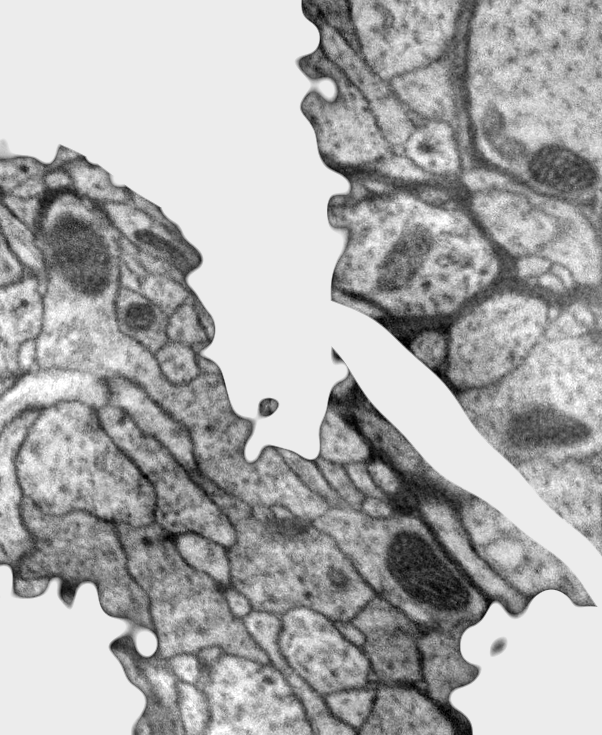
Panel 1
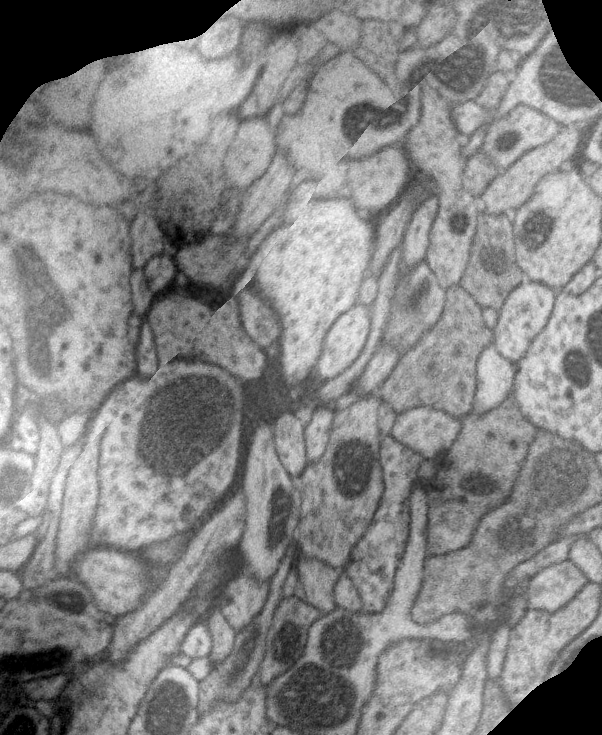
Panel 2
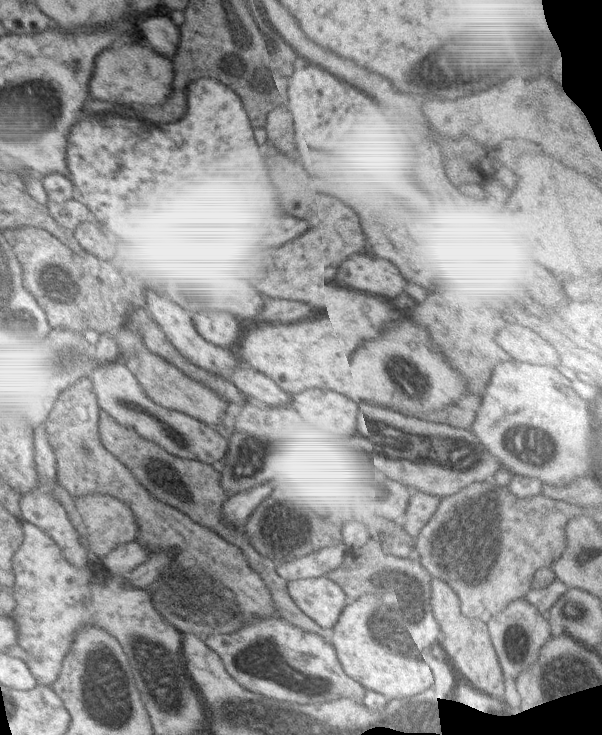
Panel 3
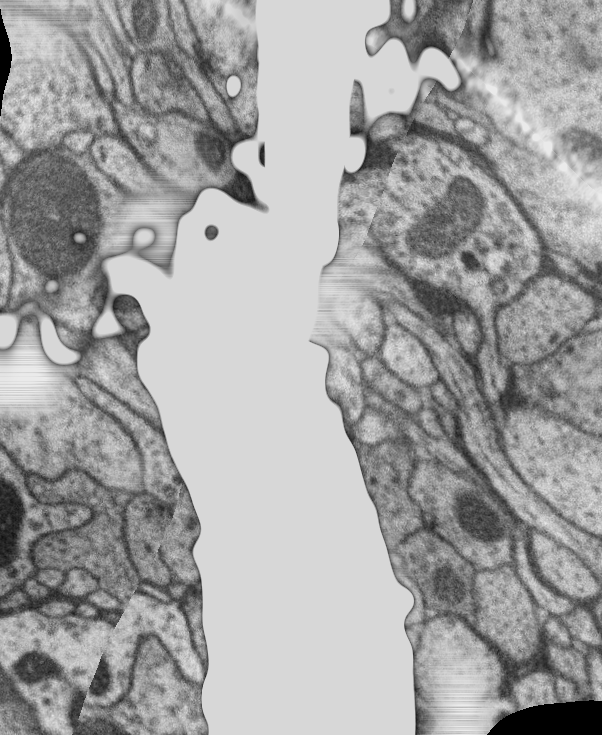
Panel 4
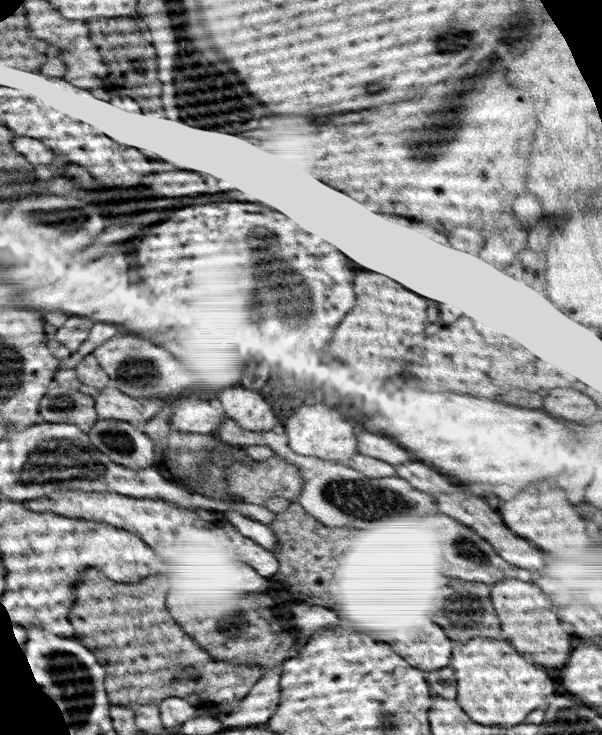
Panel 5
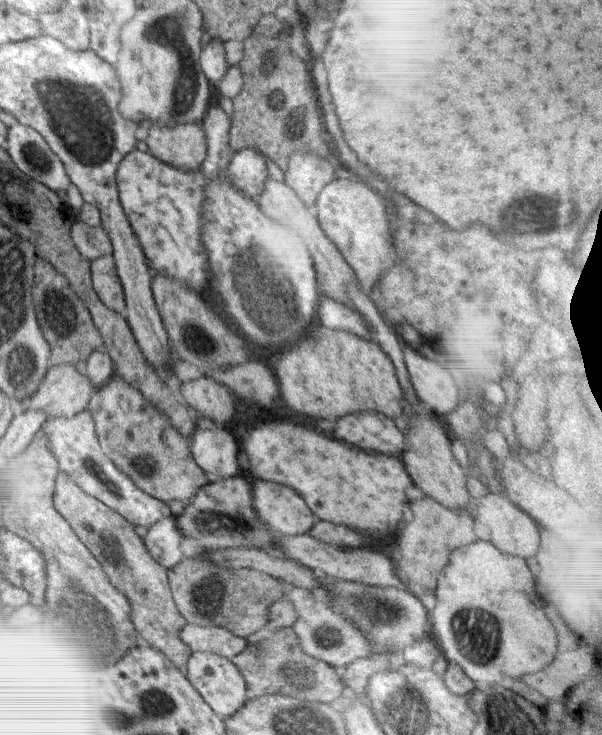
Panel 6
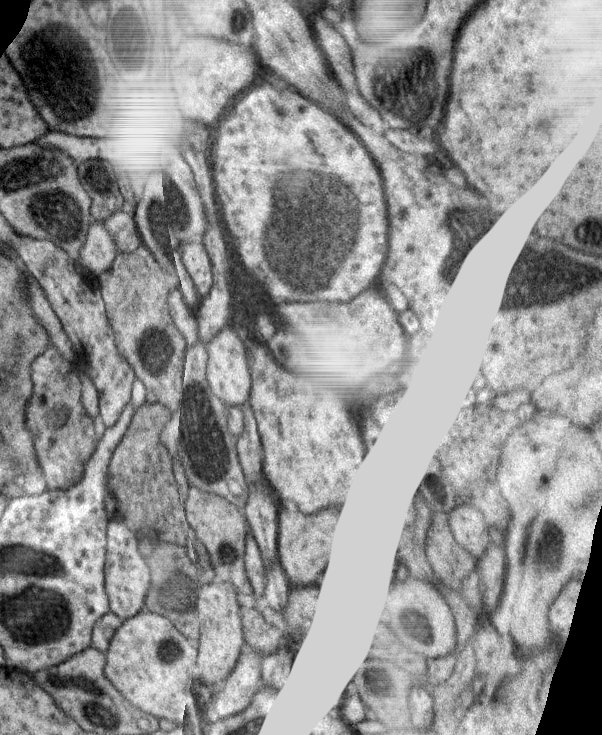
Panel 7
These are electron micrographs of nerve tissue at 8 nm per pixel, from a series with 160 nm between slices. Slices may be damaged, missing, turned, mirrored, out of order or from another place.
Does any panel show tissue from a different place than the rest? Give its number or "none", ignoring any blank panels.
none

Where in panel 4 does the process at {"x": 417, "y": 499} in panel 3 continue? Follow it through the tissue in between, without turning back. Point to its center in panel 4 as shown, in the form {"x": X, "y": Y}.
{"x": 567, "y": 662}

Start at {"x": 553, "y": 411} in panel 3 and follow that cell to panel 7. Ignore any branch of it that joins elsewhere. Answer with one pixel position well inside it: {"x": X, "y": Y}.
{"x": 419, "y": 615}

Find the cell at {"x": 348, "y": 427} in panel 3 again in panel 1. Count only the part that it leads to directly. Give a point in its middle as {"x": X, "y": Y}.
{"x": 331, "y": 435}

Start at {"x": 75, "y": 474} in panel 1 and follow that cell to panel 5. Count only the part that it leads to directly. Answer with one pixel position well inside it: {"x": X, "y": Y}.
{"x": 40, "y": 559}

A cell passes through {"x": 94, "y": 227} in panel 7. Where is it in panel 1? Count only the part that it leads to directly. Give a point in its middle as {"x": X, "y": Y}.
{"x": 176, "y": 361}

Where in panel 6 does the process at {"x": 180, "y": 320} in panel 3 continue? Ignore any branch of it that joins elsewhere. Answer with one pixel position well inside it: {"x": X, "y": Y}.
{"x": 70, "y": 98}

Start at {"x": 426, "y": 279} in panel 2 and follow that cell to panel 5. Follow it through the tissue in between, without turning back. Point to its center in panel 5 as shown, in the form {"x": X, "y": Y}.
{"x": 334, "y": 494}

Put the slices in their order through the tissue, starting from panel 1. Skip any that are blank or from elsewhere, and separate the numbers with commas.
1, 4, 5, 7, 2, 6, 3

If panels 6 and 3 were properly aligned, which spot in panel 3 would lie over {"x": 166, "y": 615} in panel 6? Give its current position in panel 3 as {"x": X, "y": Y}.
{"x": 256, "y": 546}

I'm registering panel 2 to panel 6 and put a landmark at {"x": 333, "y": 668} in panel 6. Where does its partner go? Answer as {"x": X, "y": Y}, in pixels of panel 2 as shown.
{"x": 480, "y": 227}

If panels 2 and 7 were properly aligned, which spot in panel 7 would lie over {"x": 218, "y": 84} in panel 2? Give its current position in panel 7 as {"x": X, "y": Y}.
{"x": 533, "y": 551}

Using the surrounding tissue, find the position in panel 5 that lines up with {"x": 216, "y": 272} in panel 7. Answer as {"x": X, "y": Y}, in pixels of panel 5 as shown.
{"x": 260, "y": 395}

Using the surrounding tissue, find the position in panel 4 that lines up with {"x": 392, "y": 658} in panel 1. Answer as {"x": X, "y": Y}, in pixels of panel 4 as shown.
{"x": 439, "y": 587}

